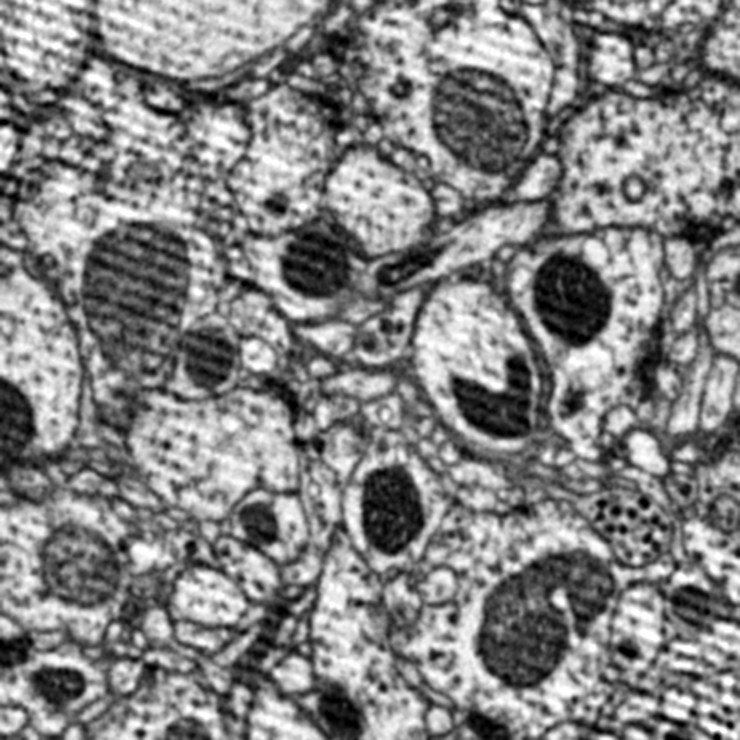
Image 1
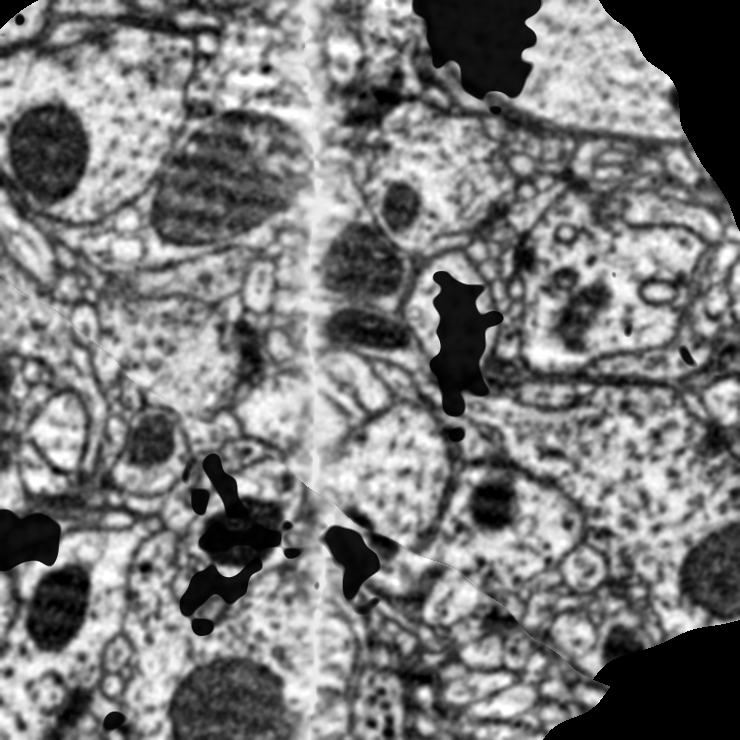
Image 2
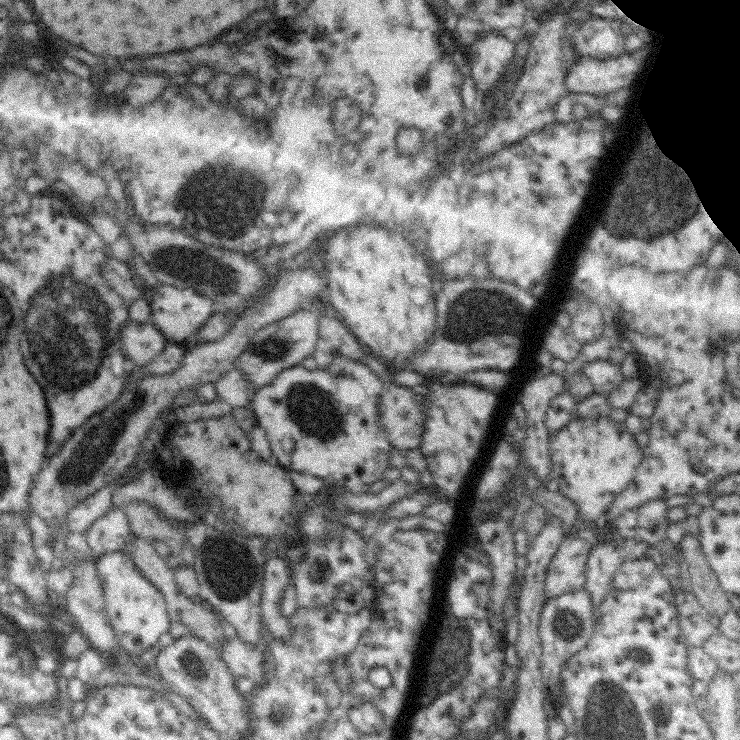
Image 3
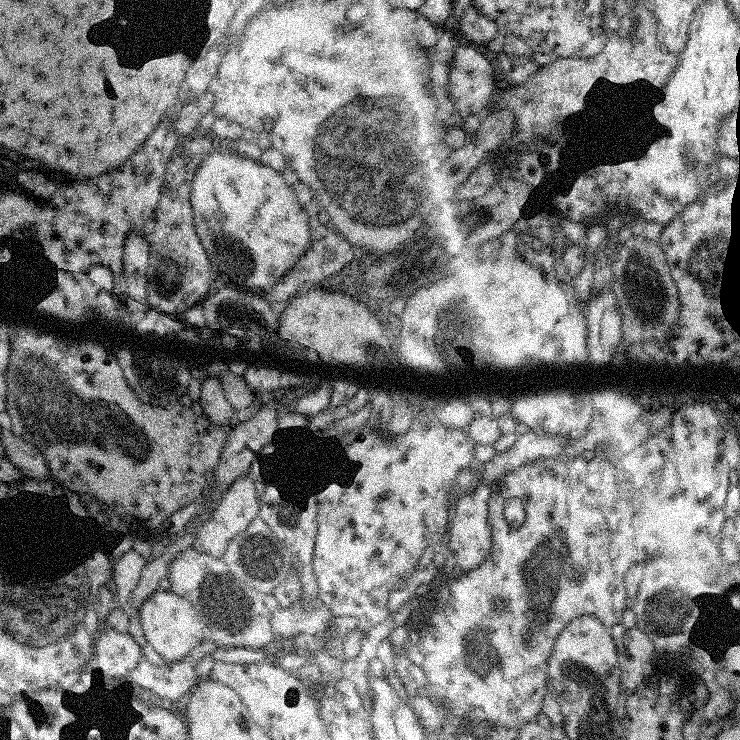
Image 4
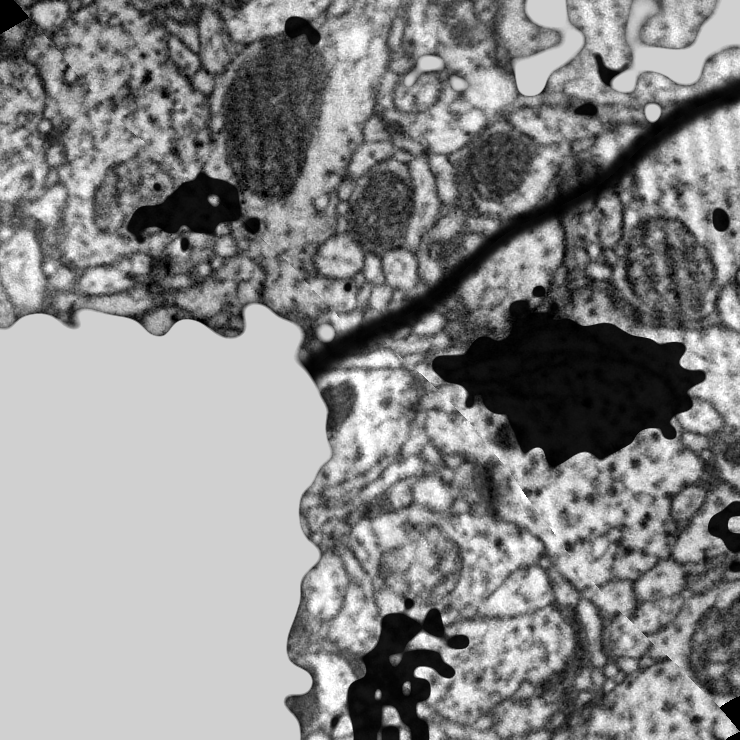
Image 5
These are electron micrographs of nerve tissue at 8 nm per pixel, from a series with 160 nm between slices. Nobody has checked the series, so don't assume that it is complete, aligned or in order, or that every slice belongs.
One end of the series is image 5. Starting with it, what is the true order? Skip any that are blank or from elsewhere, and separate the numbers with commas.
5, 4, 1, 2, 3

